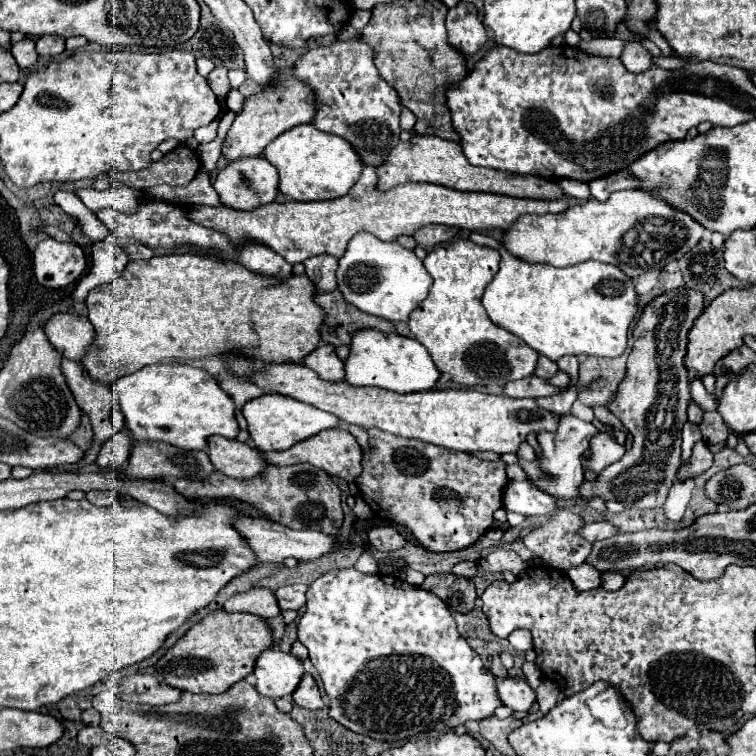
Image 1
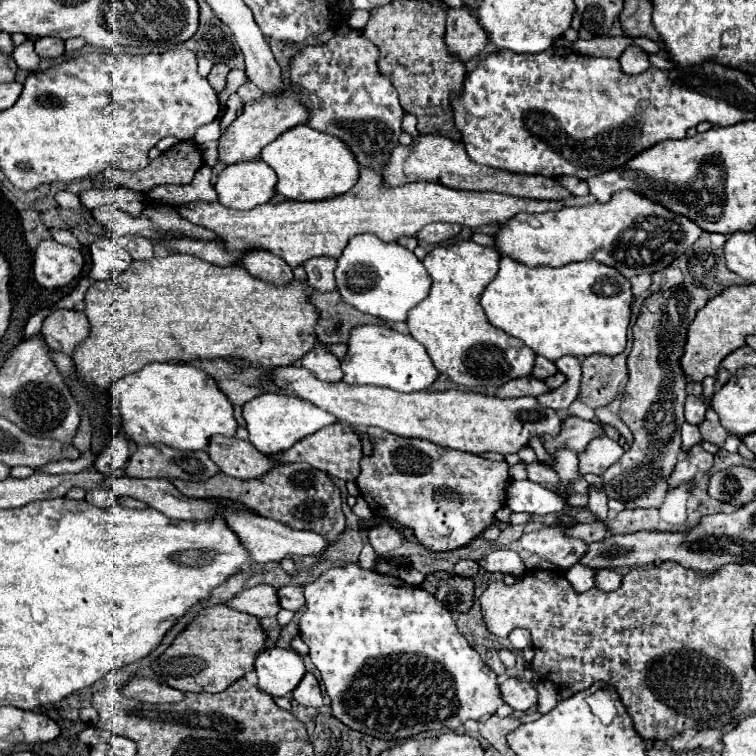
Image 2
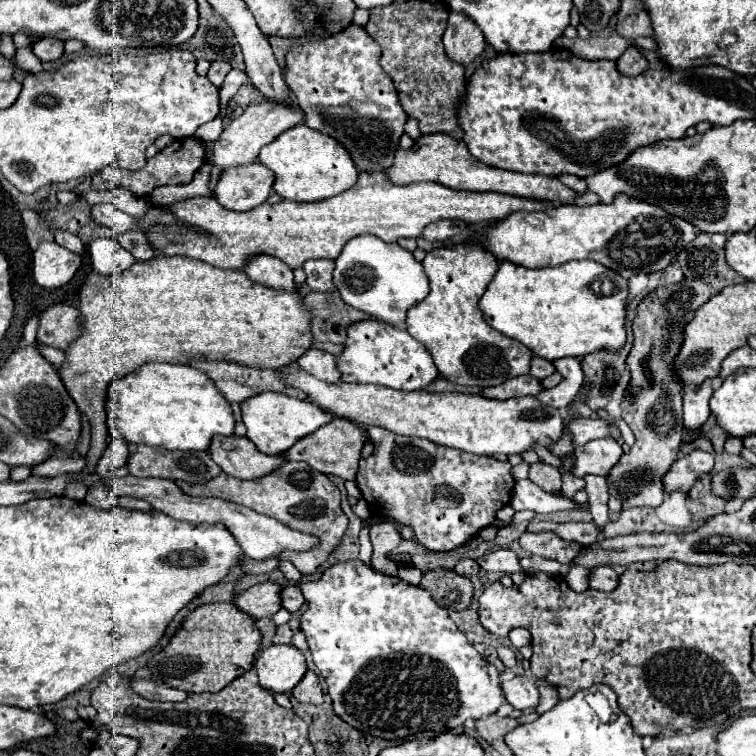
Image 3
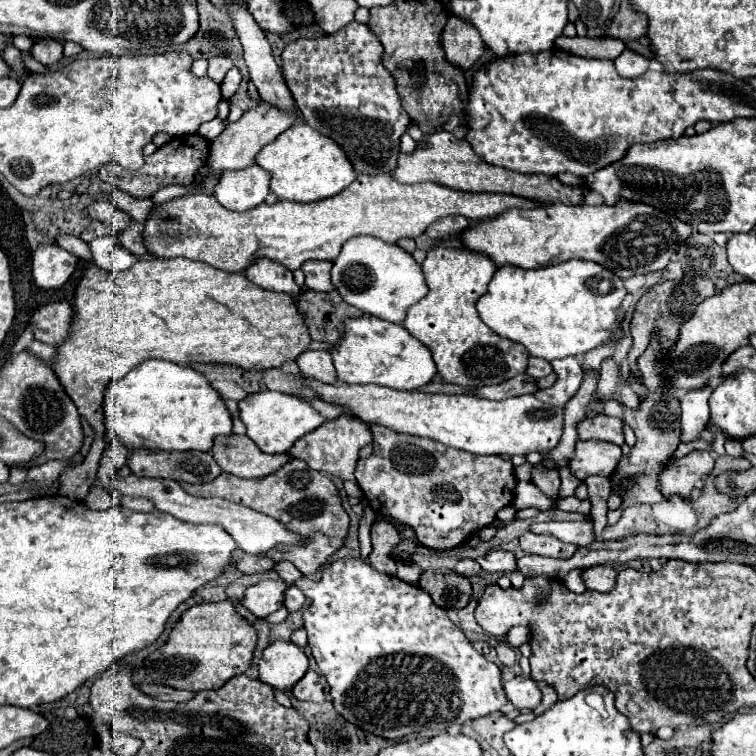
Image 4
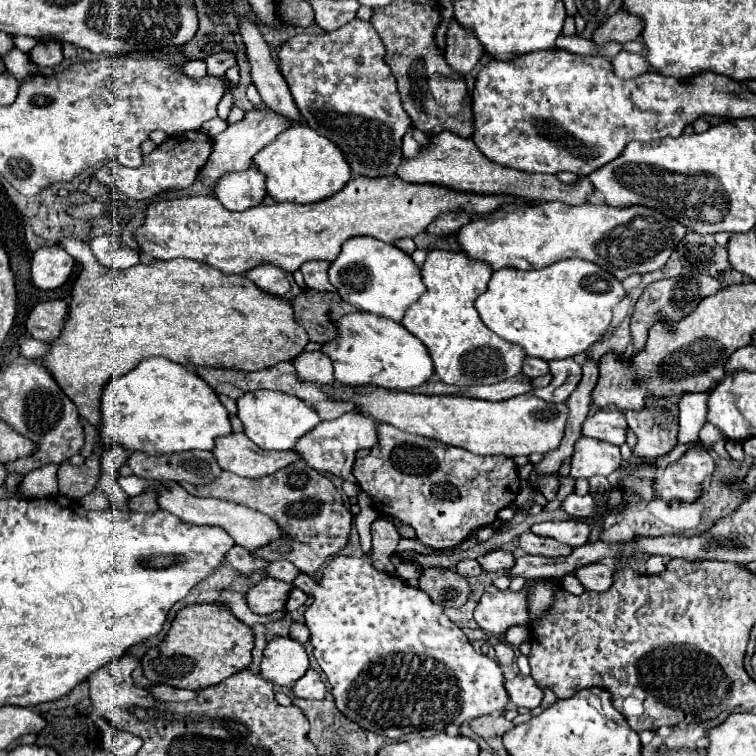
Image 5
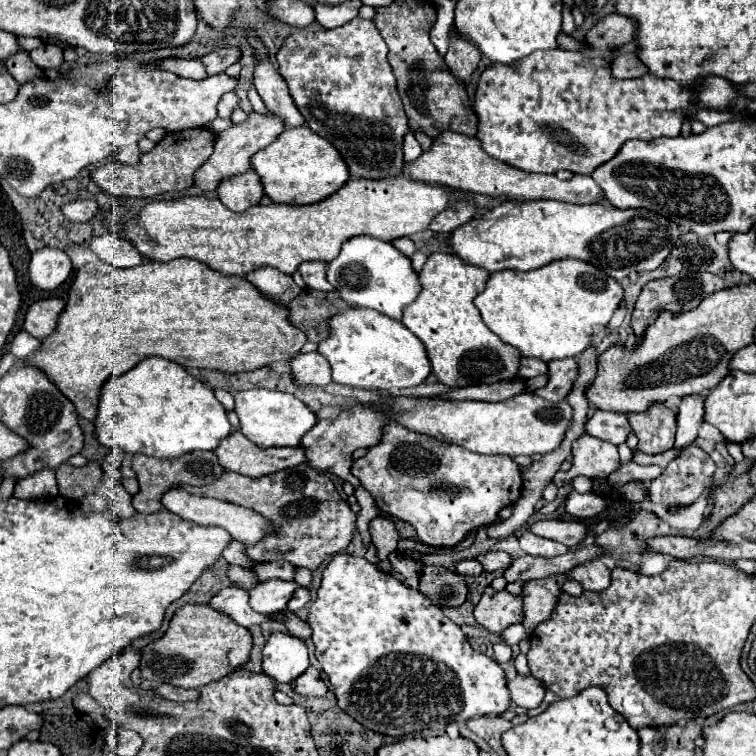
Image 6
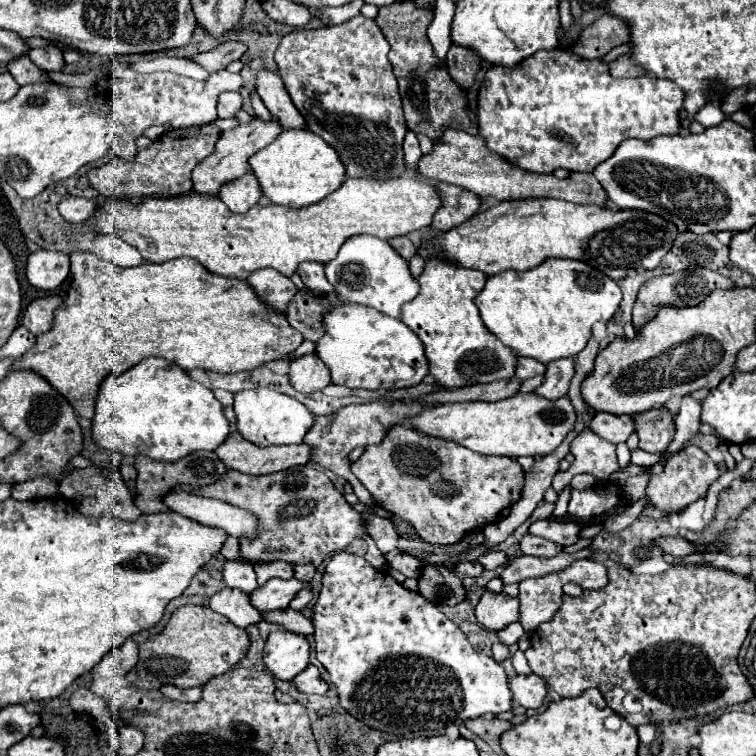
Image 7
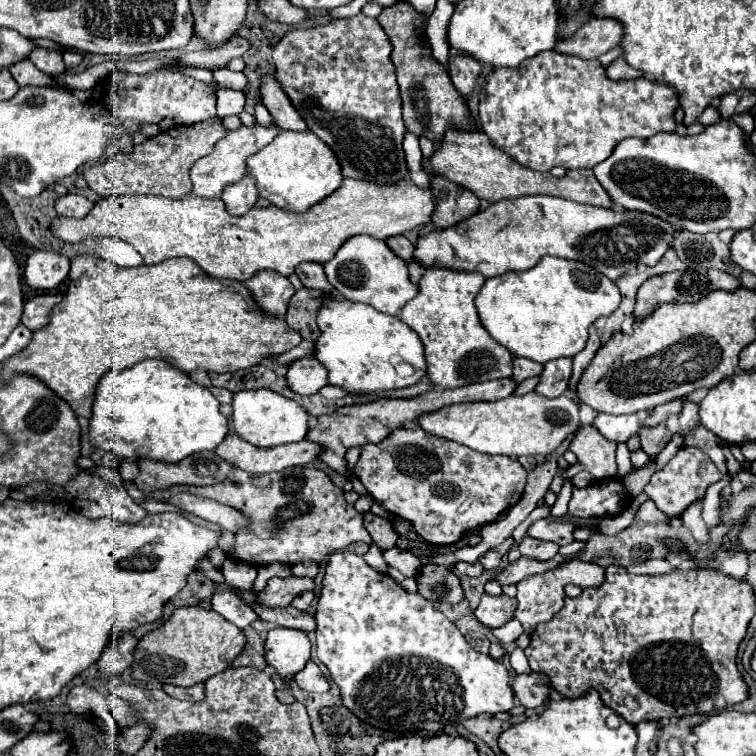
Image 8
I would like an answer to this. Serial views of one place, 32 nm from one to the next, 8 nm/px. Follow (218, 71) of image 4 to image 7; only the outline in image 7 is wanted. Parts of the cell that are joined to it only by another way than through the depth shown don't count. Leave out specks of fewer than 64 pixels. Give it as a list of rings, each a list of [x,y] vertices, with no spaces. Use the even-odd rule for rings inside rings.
[[[226,42],[226,44],[216,46],[214,50],[192,54],[190,58],[196,64],[202,64],[202,68],[206,68],[212,74],[212,72],[224,70],[232,60],[238,60],[244,52],[246,52],[246,46],[242,42]]]

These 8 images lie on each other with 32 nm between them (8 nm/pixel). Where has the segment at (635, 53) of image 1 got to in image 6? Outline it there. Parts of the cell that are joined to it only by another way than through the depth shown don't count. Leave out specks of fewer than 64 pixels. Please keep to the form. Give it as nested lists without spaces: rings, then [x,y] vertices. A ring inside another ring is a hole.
[[[618,54],[610,66],[614,78],[640,78],[648,72],[642,64],[636,64],[636,54]]]

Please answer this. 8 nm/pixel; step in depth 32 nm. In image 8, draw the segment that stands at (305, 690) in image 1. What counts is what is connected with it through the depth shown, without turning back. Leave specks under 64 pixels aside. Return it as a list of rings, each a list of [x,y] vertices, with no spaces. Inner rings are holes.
[[[312,660],[294,676],[294,680],[298,682],[300,688],[304,688],[308,692],[326,692],[330,688],[326,676],[320,672],[318,664],[314,664]]]

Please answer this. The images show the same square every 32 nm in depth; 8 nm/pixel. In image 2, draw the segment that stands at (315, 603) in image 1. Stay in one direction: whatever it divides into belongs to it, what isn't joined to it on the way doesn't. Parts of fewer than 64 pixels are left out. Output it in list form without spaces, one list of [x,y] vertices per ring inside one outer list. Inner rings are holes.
[[[356,562],[354,564],[346,564],[346,566],[336,566],[326,570],[318,580],[310,582],[304,586],[304,596],[306,596],[306,612],[300,618],[300,634],[304,638],[304,642],[310,648],[310,658],[314,662],[314,666],[320,670],[320,676],[324,680],[326,692],[332,700],[332,714],[344,722],[346,726],[350,726],[352,730],[364,732],[368,736],[376,736],[382,740],[402,740],[402,738],[410,738],[418,732],[424,730],[436,730],[436,732],[448,732],[448,730],[456,730],[458,726],[462,726],[466,720],[480,720],[484,716],[490,716],[498,710],[498,706],[504,704],[502,694],[498,690],[498,682],[496,682],[496,672],[484,664],[484,660],[480,658],[480,654],[468,644],[468,640],[464,638],[464,634],[458,632],[450,612],[440,606],[432,594],[428,594],[424,588],[420,586],[410,586],[406,582],[402,582],[396,576],[386,576],[386,574],[378,574],[374,570],[364,570],[360,568]]]

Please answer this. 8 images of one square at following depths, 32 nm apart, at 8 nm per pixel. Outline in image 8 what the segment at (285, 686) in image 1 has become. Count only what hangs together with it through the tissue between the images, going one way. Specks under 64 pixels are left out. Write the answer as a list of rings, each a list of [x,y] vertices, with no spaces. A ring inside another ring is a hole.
[[[274,628],[264,642],[264,658],[282,678],[292,678],[310,660],[310,646],[306,632]]]

